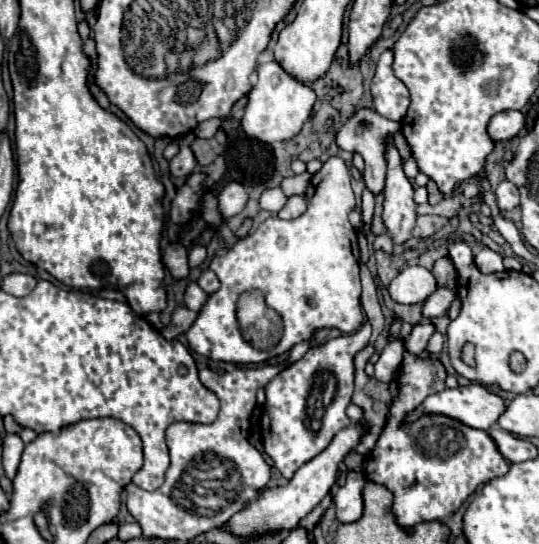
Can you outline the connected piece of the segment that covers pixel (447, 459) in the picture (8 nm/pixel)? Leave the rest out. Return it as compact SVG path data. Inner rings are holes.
M404 350L396 382L398 392L390 406L390 418L374 450L368 454L366 476L394 494L392 512L398 524L408 528L418 522L452 516L478 486L492 478L506 476L510 462L498 452L498 444L490 440L488 432L470 428L460 420L450 420L450 416L420 416L406 424L406 416L414 412L430 392L440 392L446 386L446 368L438 358L410 356L410 352ZM412 482L416 482L416 486L412 486Z

